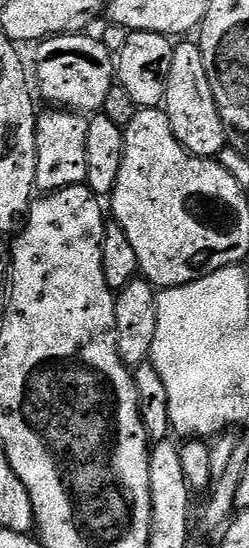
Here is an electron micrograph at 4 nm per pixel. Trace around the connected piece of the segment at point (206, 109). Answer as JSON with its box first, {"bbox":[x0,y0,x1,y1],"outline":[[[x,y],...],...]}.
{"bbox":[163,39,228,158],"outline":[[[183,39],[173,48],[173,59],[169,63],[167,94],[163,105],[173,127],[173,135],[194,157],[218,158],[223,149],[228,148],[227,129],[213,99],[213,87],[209,87],[209,71],[205,71],[205,59],[194,40]]]}

